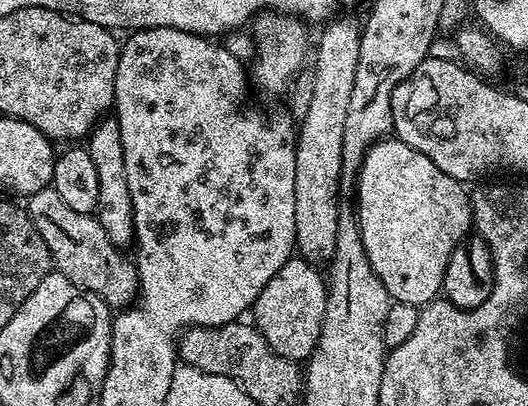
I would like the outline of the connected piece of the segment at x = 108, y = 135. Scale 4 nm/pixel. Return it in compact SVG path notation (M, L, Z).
M104 116L91 130L85 141L89 159L93 159L93 167L97 167L97 207L94 216L99 218L101 227L105 227L105 235L109 235L112 243L118 247L130 246L135 239L133 223L133 199L129 195L129 183L125 179L125 151L121 148L121 127L114 116Z

